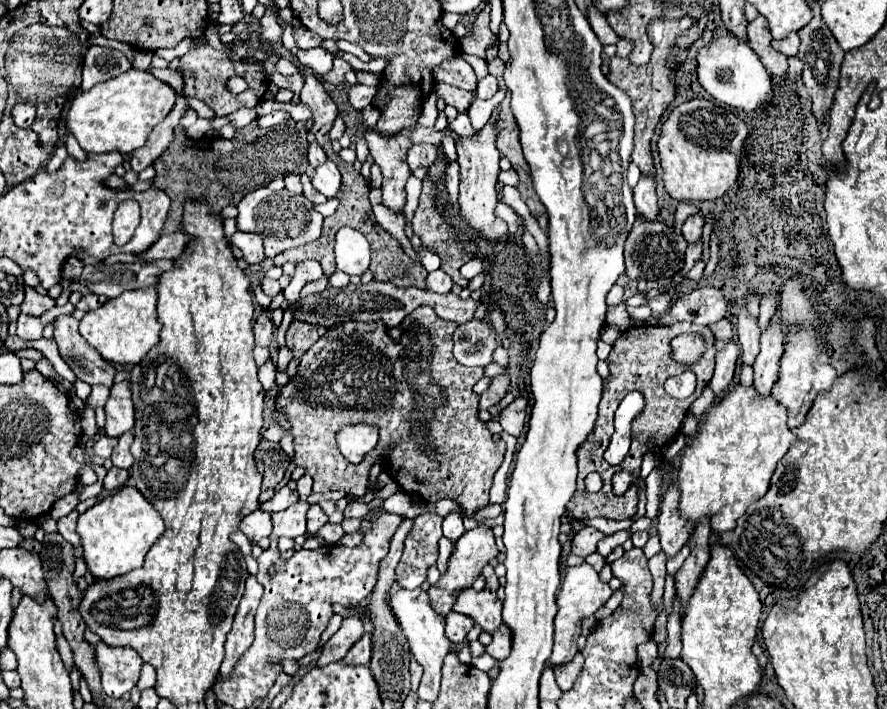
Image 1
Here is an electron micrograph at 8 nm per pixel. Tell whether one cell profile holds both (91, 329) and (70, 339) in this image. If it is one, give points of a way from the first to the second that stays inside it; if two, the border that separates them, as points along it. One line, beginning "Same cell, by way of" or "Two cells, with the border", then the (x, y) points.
Two cells, with the border (79, 321), (79, 331), (84, 340), (87, 340), (108, 362), (117, 367)

